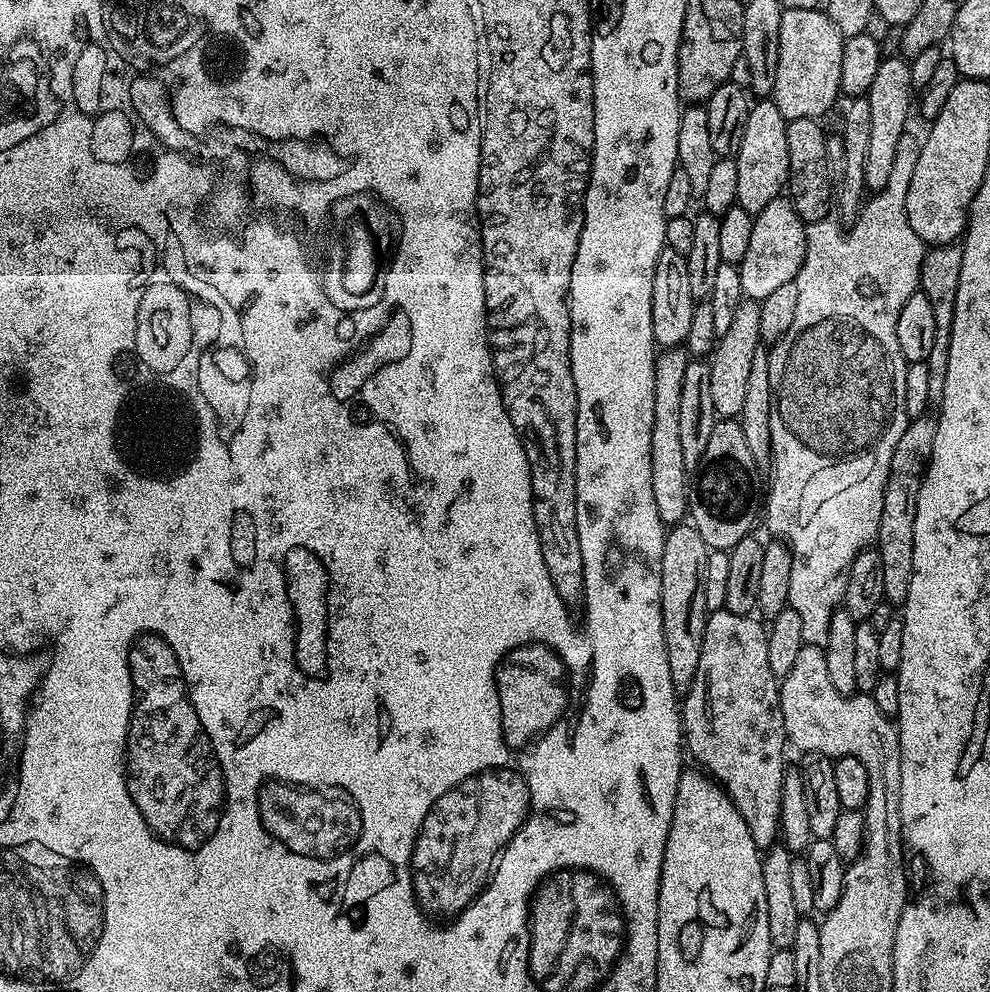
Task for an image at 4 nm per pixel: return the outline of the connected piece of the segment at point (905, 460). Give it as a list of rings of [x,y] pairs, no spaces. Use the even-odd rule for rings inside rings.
[[[959,243],[937,244],[929,247],[922,258],[920,267],[920,287],[919,291],[926,294],[927,301],[930,302],[934,310],[934,346],[930,350],[930,358],[927,366],[930,370],[930,398],[928,399],[928,411],[921,416],[911,417],[902,434],[898,438],[898,446],[894,446],[894,458],[890,458],[890,470],[888,471],[888,481],[884,487],[884,501],[882,502],[882,522],[878,526],[878,534],[875,543],[882,558],[882,590],[884,598],[893,606],[903,605],[908,598],[910,590],[910,578],[914,570],[914,514],[916,513],[916,499],[920,482],[925,472],[928,471],[928,459],[932,456],[932,443],[936,433],[937,413],[942,402],[942,390],[946,386],[946,366],[950,358],[950,334],[952,333],[952,323],[954,322],[954,306],[956,305],[956,295],[958,294],[958,274],[962,274],[962,247]]]

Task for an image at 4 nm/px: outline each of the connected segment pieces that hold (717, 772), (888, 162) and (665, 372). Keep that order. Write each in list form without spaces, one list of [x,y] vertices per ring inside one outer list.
[[[727,610],[711,613],[704,621],[704,637],[702,638],[702,658],[698,658],[698,674],[694,674],[694,682],[686,690],[685,698],[682,700],[682,732],[686,737],[686,748],[697,760],[699,767],[707,775],[715,778],[724,793],[736,804],[737,810],[742,814],[746,826],[750,830],[750,838],[754,838],[754,846],[761,850],[767,850],[777,843],[780,833],[779,804],[783,794],[783,778],[786,771],[784,764],[784,744],[786,748],[786,737],[784,735],[784,723],[782,722],[782,706],[780,705],[780,686],[774,670],[770,670],[770,658],[766,654],[768,645],[767,627],[757,619],[755,615],[734,614]]]
[[[885,55],[878,66],[878,74],[874,74],[874,82],[870,82],[868,101],[870,102],[870,146],[866,146],[866,166],[864,167],[864,186],[869,193],[881,192],[890,182],[890,170],[894,170],[894,154],[898,154],[898,142],[906,134],[904,128],[908,124],[908,111],[914,108],[914,89],[912,86],[912,66],[903,55]]]
[[[683,347],[665,348],[657,355],[654,370],[654,430],[650,434],[650,482],[654,486],[654,506],[658,506],[658,518],[666,526],[675,526],[688,516],[690,469],[683,460],[678,410],[682,410],[682,381],[686,379],[686,366],[689,359],[690,356]]]

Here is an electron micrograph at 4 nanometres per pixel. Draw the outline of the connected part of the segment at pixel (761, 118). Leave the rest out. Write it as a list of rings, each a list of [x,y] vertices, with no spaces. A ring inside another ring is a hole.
[[[771,98],[757,99],[749,107],[746,134],[742,134],[742,146],[738,146],[734,159],[738,166],[736,202],[739,208],[746,210],[753,218],[785,191],[790,166],[790,154],[786,146],[787,129],[788,121]]]

